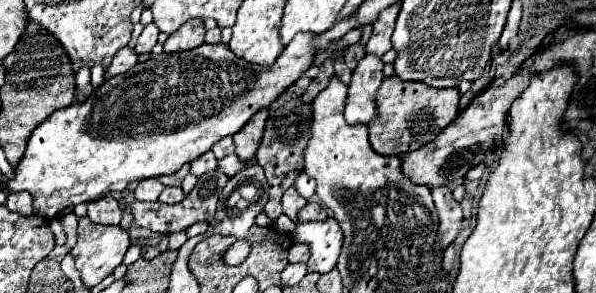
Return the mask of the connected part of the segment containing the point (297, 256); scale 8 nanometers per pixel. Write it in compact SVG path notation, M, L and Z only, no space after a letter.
M294 243L294 245L290 247L288 261L290 261L290 263L306 263L306 261L308 261L308 247L304 247L302 243Z

